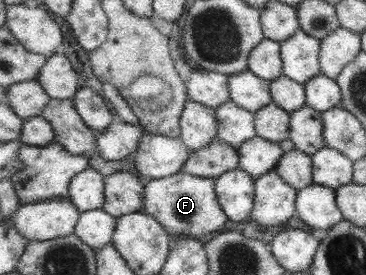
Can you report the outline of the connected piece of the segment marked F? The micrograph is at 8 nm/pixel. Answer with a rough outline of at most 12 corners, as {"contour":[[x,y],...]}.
{"contour":[[216,178],[145,180],[144,212],[171,237],[220,233]]}

